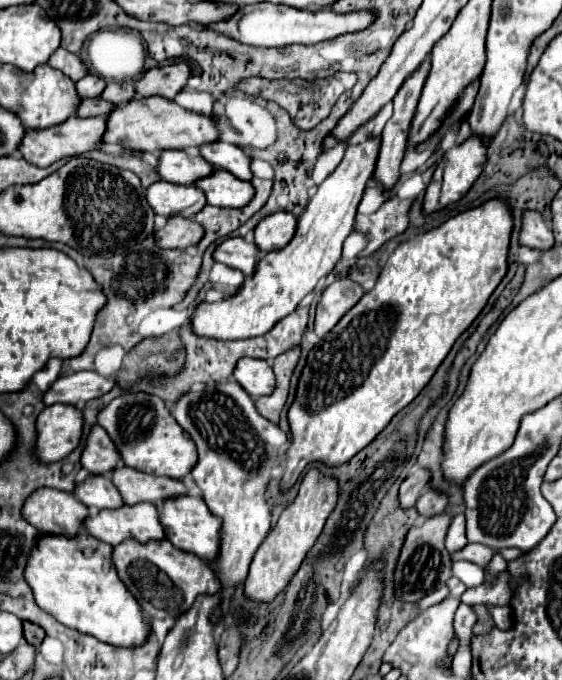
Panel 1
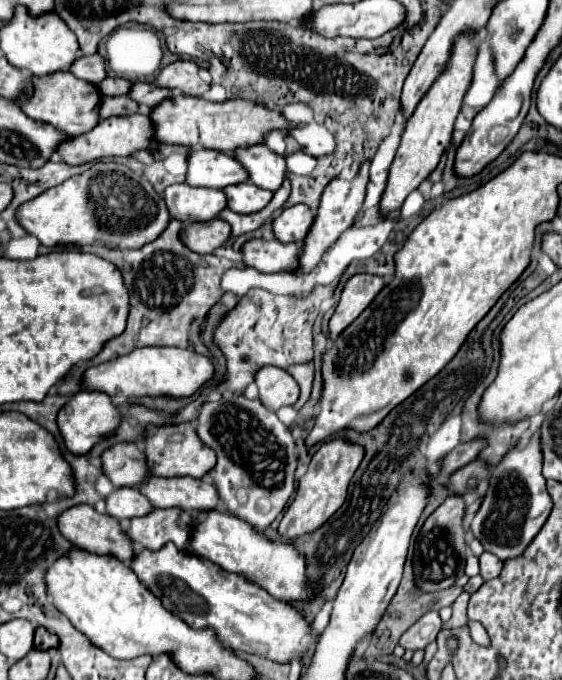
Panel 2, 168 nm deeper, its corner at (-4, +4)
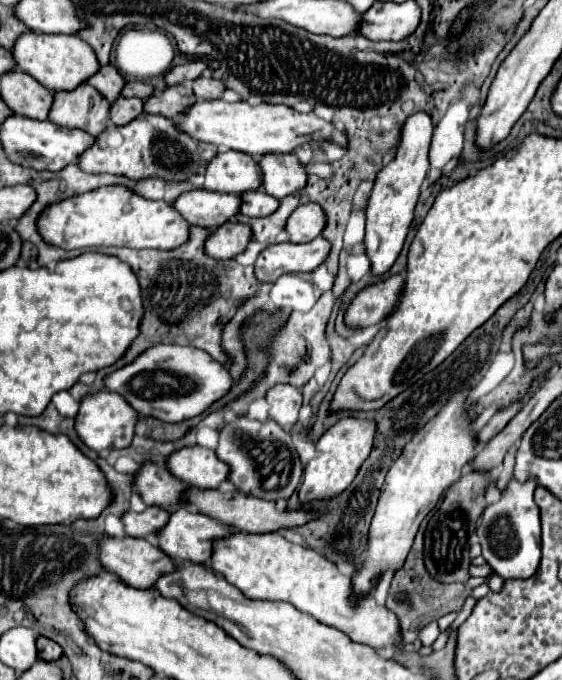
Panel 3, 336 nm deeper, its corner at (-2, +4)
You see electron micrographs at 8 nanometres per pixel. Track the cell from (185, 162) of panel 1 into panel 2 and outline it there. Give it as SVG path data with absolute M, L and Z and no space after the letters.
M206 148L188 150L186 184L204 188L224 188L244 182L246 170L230 156L230 152L210 152Z

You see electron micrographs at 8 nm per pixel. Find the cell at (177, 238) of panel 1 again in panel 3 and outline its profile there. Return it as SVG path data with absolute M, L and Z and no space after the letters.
M228 222L214 230L214 234L208 238L208 254L216 260L230 260L242 254L252 240L252 228L248 224L240 222Z

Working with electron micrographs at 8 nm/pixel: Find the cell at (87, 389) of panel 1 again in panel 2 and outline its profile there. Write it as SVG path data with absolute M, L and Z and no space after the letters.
M138 348L132 354L126 354L122 358L114 358L110 362L104 362L100 366L88 368L82 376L80 386L88 392L106 392L110 398L134 398L134 396L158 396L158 394L170 394L170 396L190 396L194 394L206 380L210 380L214 374L212 362L196 354L192 350L182 348Z

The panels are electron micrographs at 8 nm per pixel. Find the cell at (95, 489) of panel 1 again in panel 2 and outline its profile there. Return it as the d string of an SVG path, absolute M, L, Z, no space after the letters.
M122 486L106 496L106 512L116 520L144 516L146 512L150 512L150 508L152 504L146 498L142 498L136 486Z

